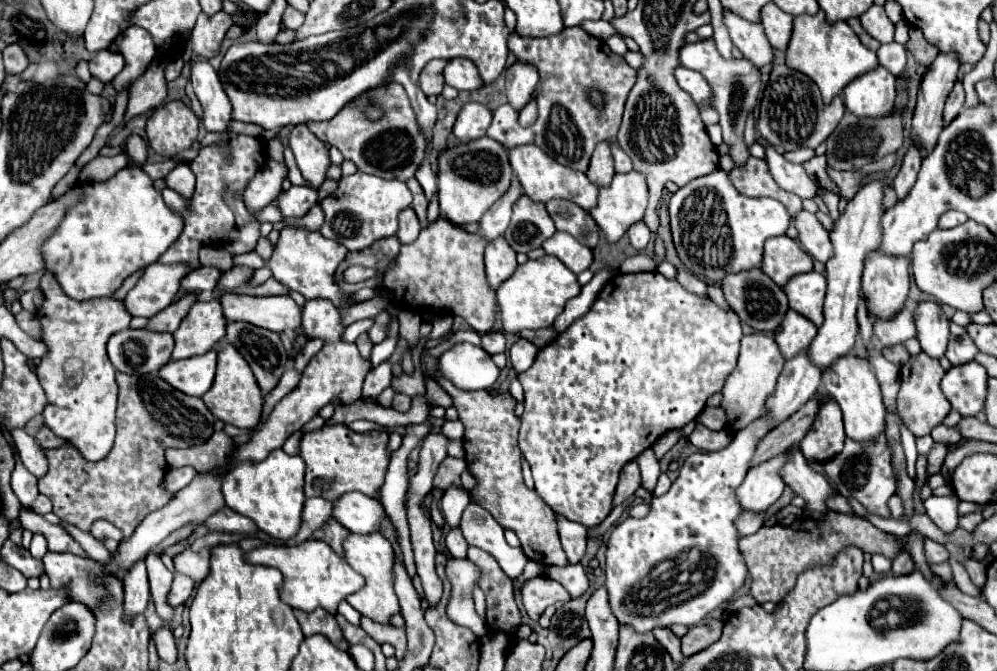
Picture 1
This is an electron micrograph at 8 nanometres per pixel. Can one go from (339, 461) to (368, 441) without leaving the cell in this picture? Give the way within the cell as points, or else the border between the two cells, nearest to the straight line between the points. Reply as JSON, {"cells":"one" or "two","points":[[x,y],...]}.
{"cells":"one","points":[[349,465]]}

